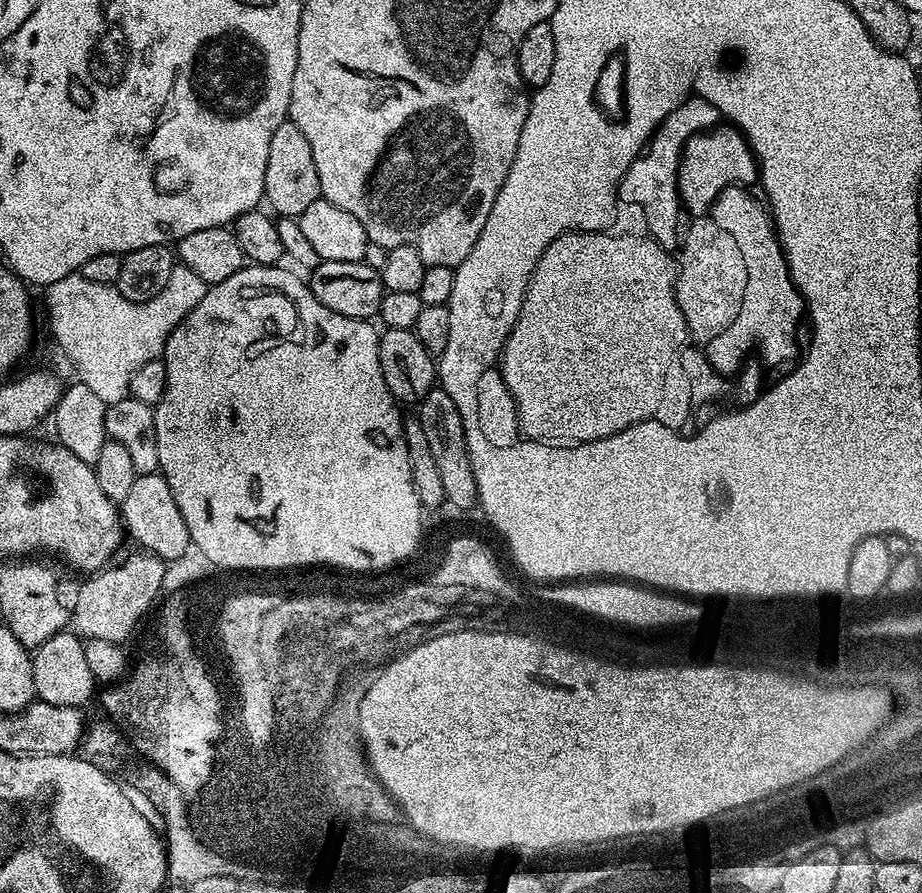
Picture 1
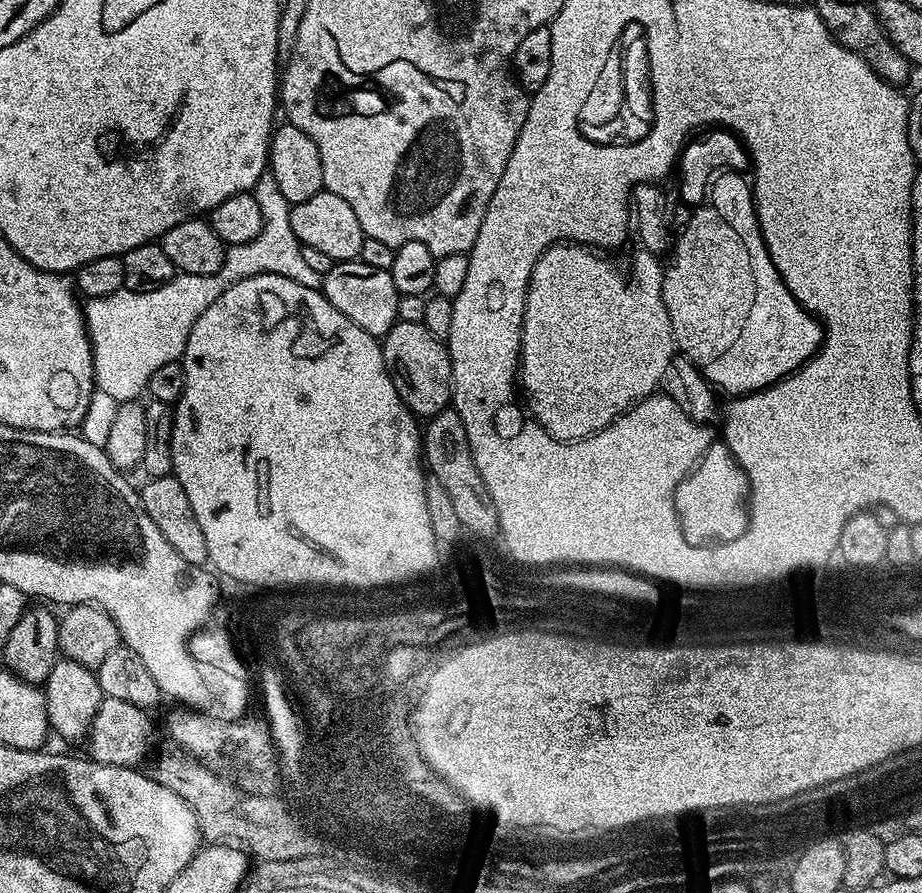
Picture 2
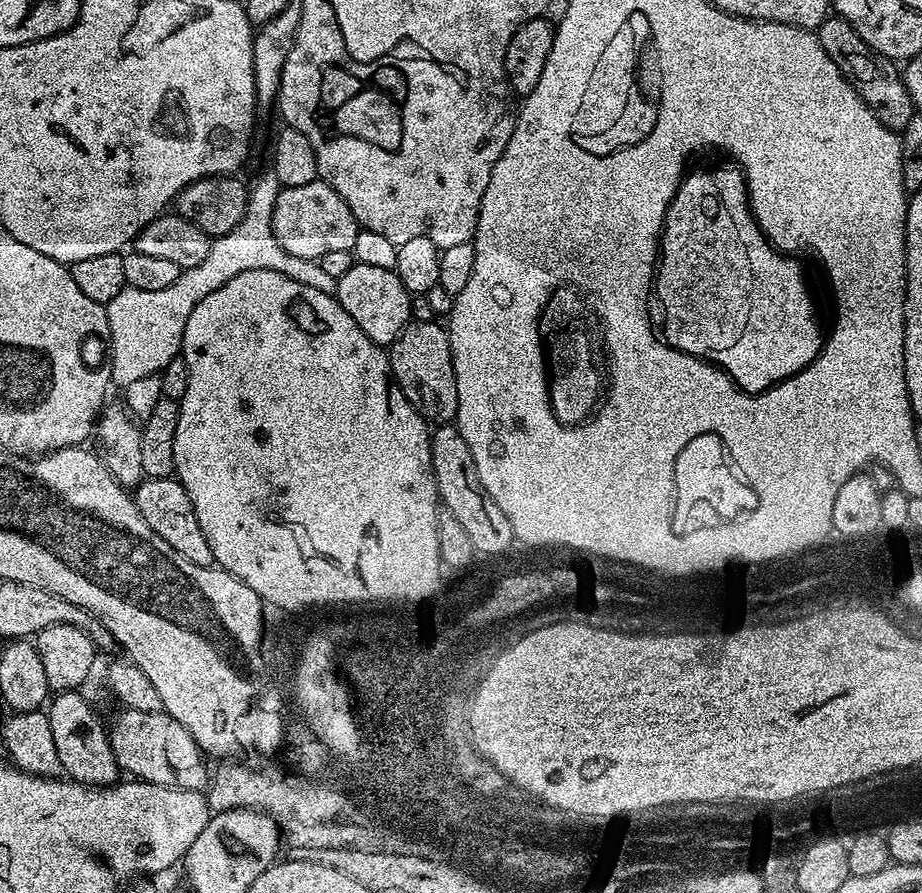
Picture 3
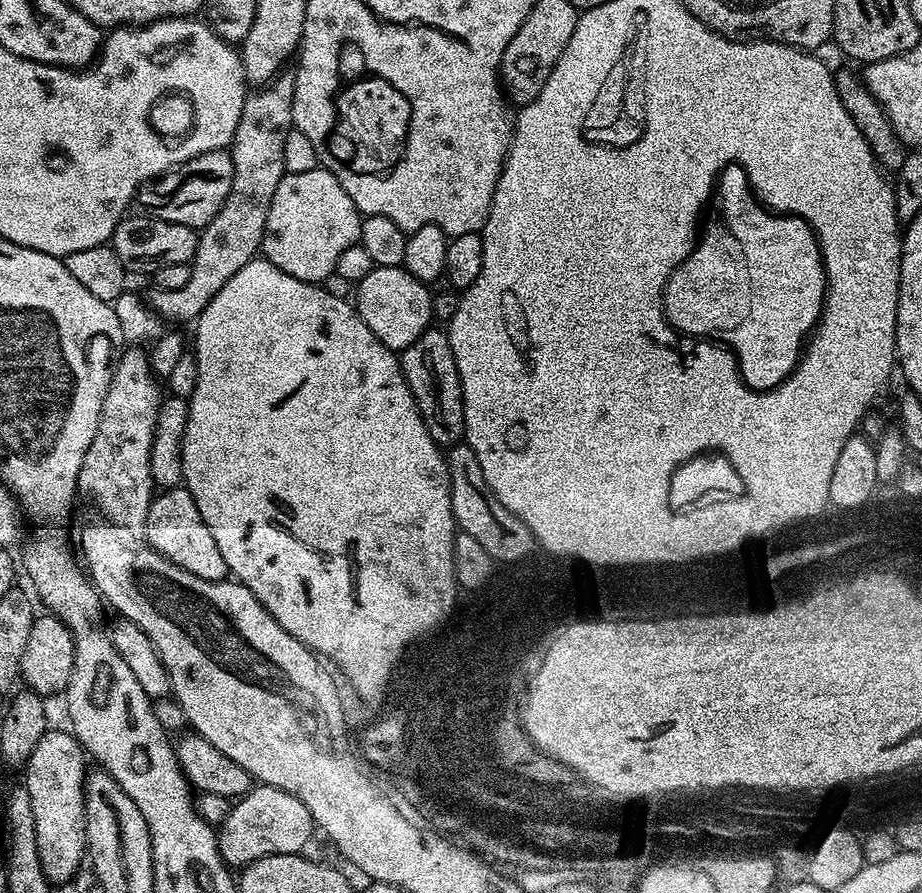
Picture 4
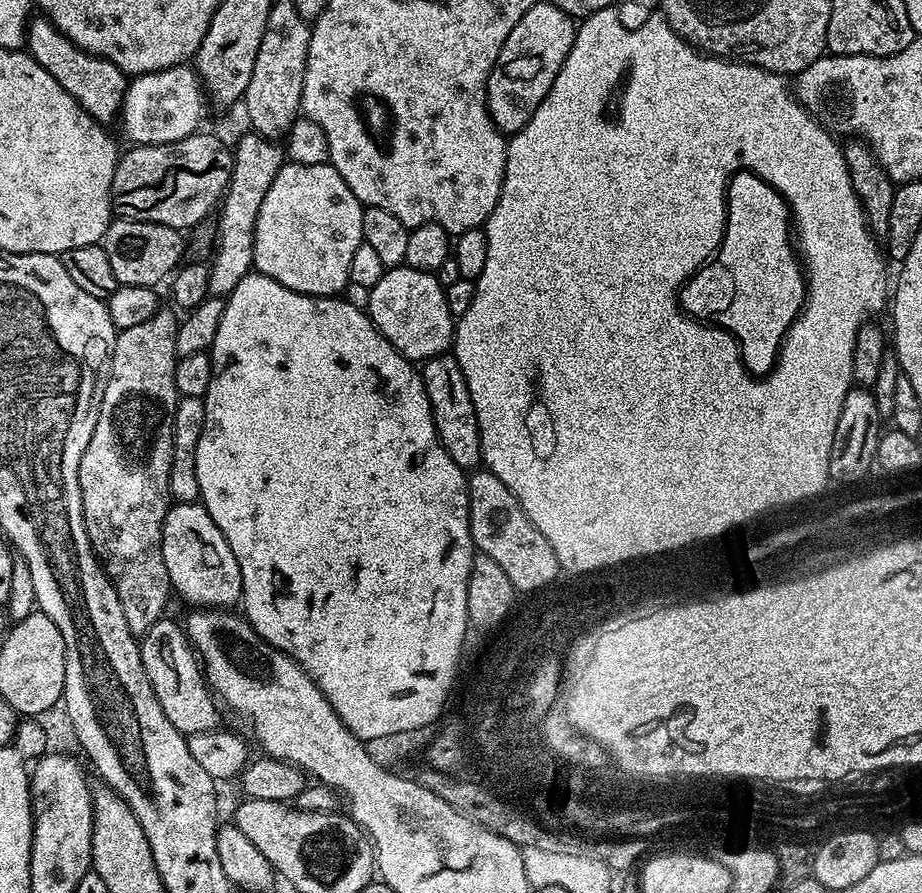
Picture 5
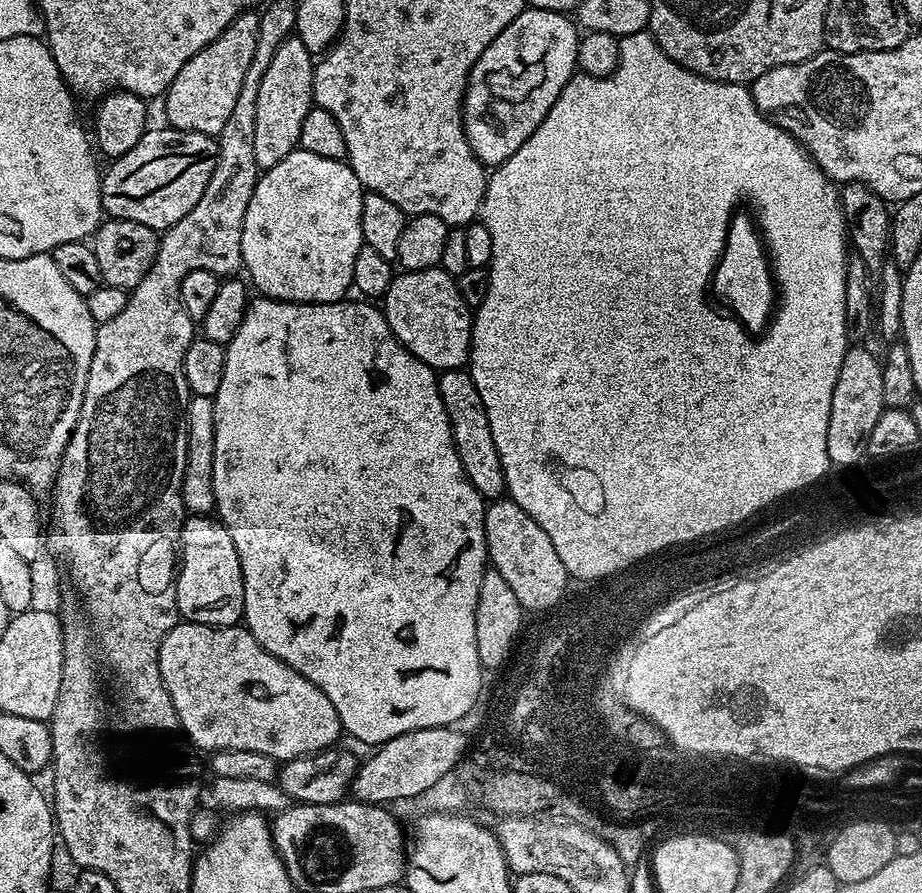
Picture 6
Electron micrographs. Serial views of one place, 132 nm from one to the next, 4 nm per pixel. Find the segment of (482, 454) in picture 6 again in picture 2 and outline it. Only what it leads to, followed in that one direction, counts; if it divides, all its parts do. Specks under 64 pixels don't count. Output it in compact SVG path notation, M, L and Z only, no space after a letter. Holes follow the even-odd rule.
M397 319L393 328L382 338L384 361L386 370L402 398L402 402L417 417L427 418L438 414L442 409L449 407L452 399L452 363L448 357L448 346L443 340L439 340L430 330L426 330L424 323L406 322Z

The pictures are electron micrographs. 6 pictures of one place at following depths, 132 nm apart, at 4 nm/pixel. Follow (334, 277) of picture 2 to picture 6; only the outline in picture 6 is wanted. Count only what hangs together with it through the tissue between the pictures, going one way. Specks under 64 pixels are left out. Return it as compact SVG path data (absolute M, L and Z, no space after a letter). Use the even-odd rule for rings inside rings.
M443 268L393 275L382 297L382 311L390 330L410 354L437 370L463 369L472 349L473 309L469 308L456 285L457 277Z

